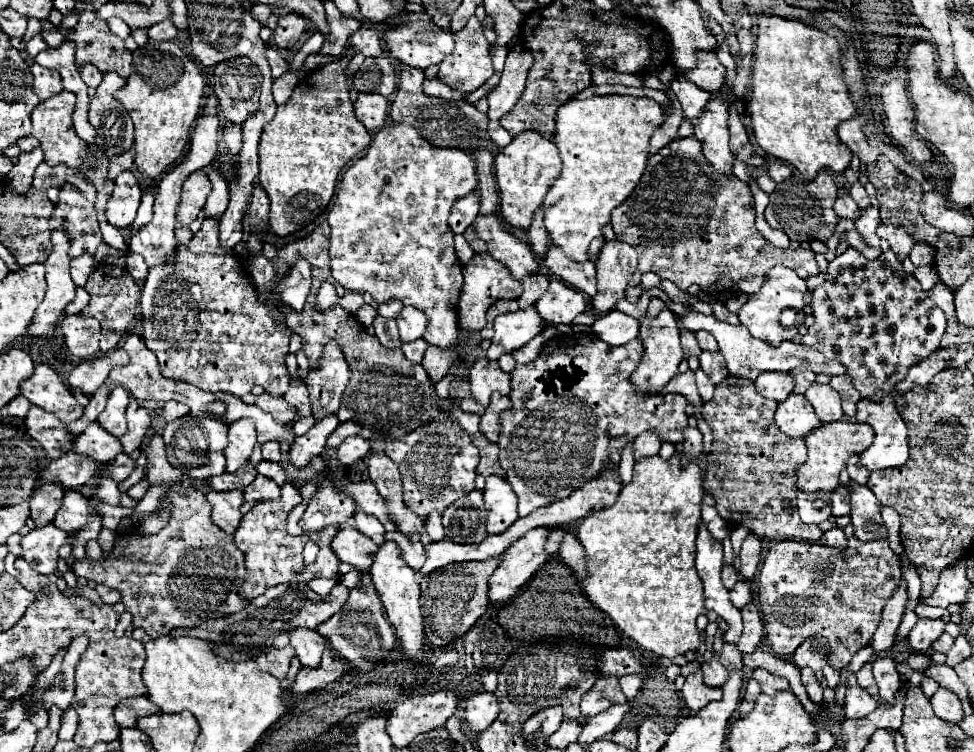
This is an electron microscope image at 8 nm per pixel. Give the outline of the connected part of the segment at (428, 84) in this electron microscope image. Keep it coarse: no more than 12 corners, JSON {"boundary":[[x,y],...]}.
{"boundary":[[438,77],[424,81],[424,93],[448,101],[464,101],[464,93],[446,87]]}

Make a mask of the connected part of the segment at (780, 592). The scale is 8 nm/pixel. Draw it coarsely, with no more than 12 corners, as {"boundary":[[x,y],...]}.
{"boundary":[[778,541],[758,579],[774,653],[844,669],[902,579],[888,541]]}

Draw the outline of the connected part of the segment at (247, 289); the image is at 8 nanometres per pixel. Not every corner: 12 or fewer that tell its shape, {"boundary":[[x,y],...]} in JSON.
{"boundary":[[206,217],[142,285],[168,379],[244,397],[290,387],[312,285],[298,259],[258,291]]}

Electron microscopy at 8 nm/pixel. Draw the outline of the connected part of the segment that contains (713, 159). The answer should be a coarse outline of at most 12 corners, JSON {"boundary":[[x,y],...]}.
{"boundary":[[708,101],[694,137],[710,165],[732,177],[728,107]]}

